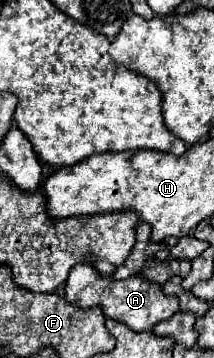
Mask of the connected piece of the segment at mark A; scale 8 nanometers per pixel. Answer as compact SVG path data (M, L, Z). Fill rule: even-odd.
M88 262L76 264L76 268L72 268L72 272L68 276L64 294L66 294L68 302L78 306L78 308L102 306L102 310L108 318L120 320L136 332L152 330L158 322L168 320L172 314L178 312L178 298L176 296L164 296L162 284L150 282L150 280L142 278L140 274L134 274L126 280L112 280L112 278L114 276L100 276L98 270Z

